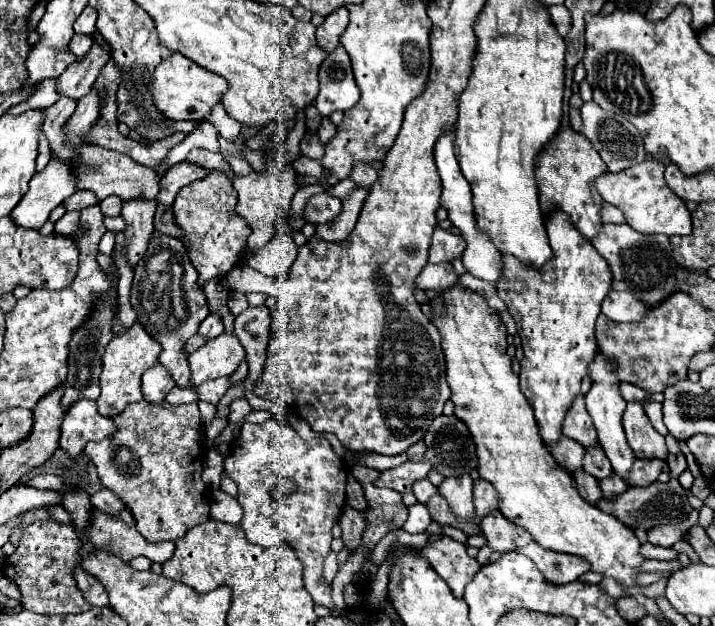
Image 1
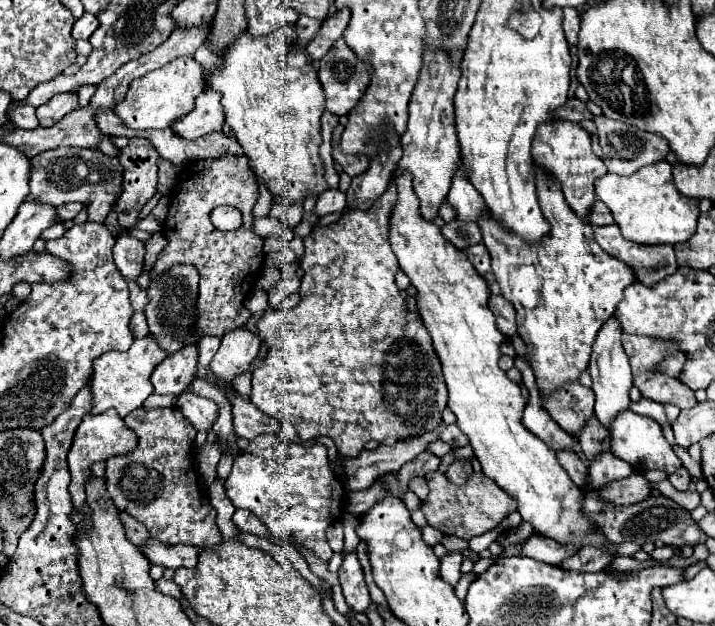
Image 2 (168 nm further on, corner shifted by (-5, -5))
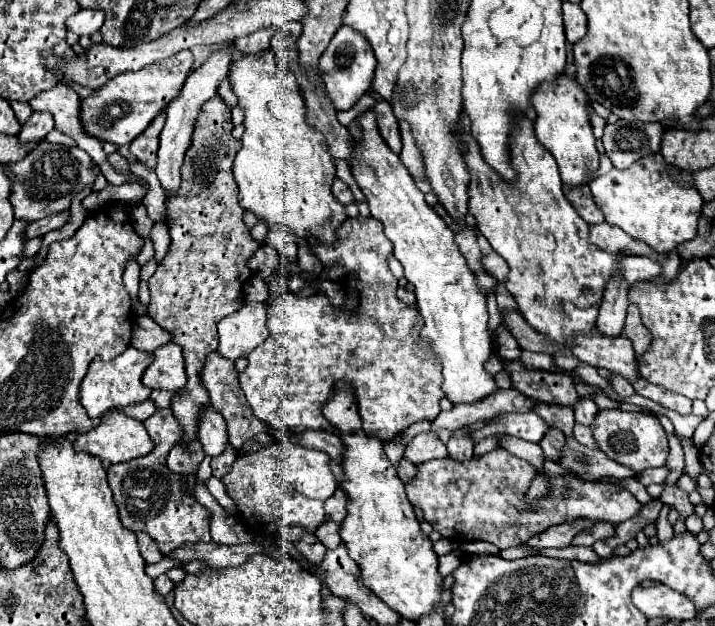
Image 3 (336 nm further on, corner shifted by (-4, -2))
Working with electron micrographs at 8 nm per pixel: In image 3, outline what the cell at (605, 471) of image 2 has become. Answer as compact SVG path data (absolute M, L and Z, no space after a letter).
M575 423L573 435L575 435L575 439L577 439L577 441L579 441L581 445L599 449L599 447L597 447L597 443L595 443L595 439L593 439L593 433L591 433L591 429L589 429L589 427L585 427L585 425L579 425L579 423Z

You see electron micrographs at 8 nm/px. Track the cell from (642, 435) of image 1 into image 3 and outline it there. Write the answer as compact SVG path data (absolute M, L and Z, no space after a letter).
M603 409L595 417L593 437L599 445L599 449L605 455L609 455L609 459L631 467L635 473L647 469L647 467L661 467L667 463L667 455L669 455L667 435L665 435L659 419L653 415L621 411L621 409Z

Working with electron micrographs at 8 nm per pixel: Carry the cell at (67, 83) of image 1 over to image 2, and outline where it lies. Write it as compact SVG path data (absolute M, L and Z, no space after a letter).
M66 92L66 94L58 94L50 102L38 106L36 116L38 116L40 126L48 128L48 126L54 126L58 120L62 120L68 112L76 110L76 106L78 106L76 92Z

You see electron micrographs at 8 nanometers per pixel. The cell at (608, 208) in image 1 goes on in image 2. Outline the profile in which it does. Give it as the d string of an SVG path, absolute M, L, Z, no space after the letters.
M596 200L596 202L592 204L588 220L590 220L590 224L594 224L594 226L606 226L606 224L612 224L612 222L614 222L610 210L608 210L606 204L600 202L600 200Z

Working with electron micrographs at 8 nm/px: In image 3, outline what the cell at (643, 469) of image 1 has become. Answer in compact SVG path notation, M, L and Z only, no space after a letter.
M493 449L465 463L457 463L449 457L421 463L417 465L417 477L405 485L405 491L409 501L423 509L423 517L445 539L455 535L467 541L489 541L499 549L519 547L549 525L559 525L575 517L595 521L605 517L603 521L617 525L641 509L641 503L627 489L603 481L581 481L577 477L549 479L551 489L547 499L529 505L523 501L523 495L533 477L535 467L527 461L511 455L507 449Z

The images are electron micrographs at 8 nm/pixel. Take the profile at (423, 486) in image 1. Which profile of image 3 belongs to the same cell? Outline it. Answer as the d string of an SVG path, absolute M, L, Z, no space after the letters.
M401 459L401 463L397 465L397 475L399 475L399 479L403 483L411 483L415 479L415 475L417 475L417 467L413 463Z

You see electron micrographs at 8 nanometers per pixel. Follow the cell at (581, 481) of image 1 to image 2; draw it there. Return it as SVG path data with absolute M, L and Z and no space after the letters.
M558 450L558 452L556 452L556 458L558 458L558 464L568 472L568 476L572 478L572 482L574 482L578 488L584 488L586 476L588 476L584 462L582 462L576 454L572 454L570 450Z

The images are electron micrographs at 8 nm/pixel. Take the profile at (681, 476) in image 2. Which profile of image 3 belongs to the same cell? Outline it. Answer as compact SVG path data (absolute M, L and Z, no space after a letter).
M673 483L673 485L667 485L667 487L663 489L663 493L661 493L659 499L679 511L679 521L675 523L673 529L675 529L675 533L679 533L679 535L685 533L687 529L685 529L685 525L683 525L683 519L693 513L693 505L691 505L691 501L689 501L689 493L683 491L677 483Z

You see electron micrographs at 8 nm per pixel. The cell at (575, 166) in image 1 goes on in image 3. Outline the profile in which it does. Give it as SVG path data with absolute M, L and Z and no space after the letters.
M565 75L557 79L557 83L541 83L531 99L537 111L535 135L539 143L555 157L563 185L571 187L587 185L593 179L595 169L599 169L599 153L595 149L595 137L591 131L585 99L587 95L583 87L579 87L573 79L567 79Z

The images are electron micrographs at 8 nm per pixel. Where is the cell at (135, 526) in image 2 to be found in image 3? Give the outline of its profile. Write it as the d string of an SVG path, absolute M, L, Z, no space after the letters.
M137 531L137 541L139 541L139 551L141 551L141 557L145 559L145 563L159 563L163 559L157 543L153 543L153 539L149 539L149 535Z

